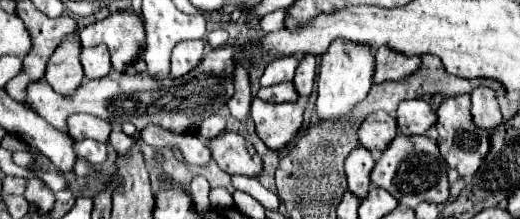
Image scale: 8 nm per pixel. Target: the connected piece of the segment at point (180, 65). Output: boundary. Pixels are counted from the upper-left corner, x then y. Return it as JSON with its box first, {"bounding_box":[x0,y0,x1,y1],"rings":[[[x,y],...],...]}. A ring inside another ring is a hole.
{"bounding_box":[171,41,203,79],"rings":[[[203,41],[177,43],[171,55],[171,79],[179,79],[187,75],[187,71],[193,71],[199,65],[199,59],[203,57],[203,47]]]}

